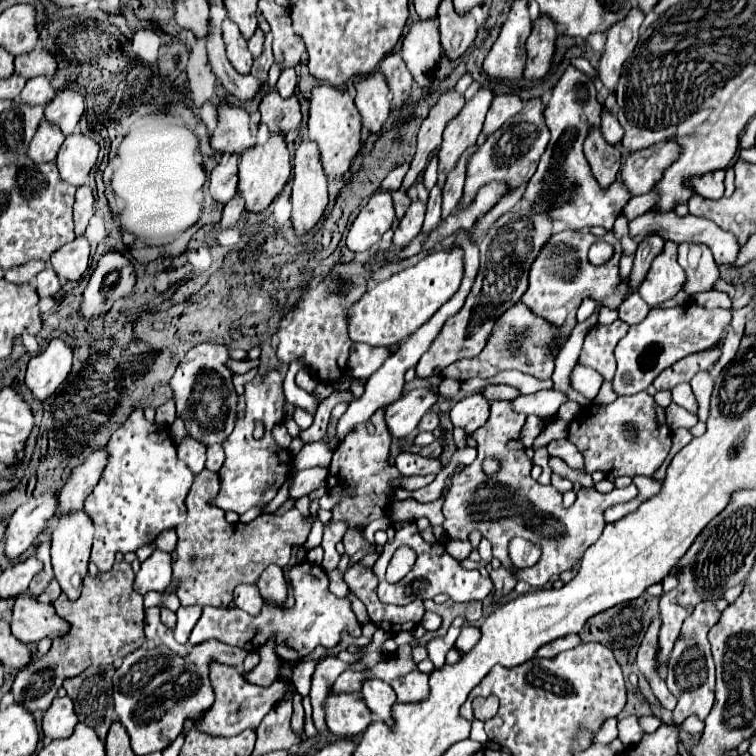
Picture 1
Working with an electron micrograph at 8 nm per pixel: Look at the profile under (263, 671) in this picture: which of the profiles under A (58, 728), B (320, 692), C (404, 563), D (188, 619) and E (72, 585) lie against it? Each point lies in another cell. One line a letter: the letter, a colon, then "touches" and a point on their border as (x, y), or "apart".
A: apart
B: apart
C: apart
D: apart
E: apart

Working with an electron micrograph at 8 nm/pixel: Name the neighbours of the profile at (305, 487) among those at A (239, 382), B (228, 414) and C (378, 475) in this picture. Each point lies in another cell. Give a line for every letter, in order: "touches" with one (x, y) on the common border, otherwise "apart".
A: apart
B: apart
C: touches (327, 476)

